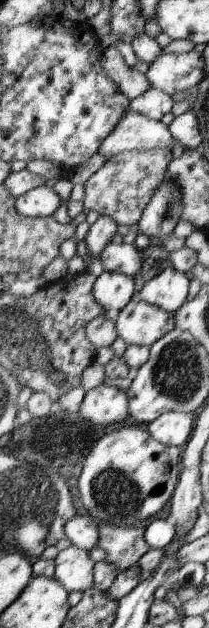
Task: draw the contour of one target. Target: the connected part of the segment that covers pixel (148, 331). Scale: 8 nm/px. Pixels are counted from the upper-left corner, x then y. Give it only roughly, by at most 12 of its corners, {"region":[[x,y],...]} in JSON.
{"region":[[130,300],[117,337],[150,348],[176,327],[175,313]]}

